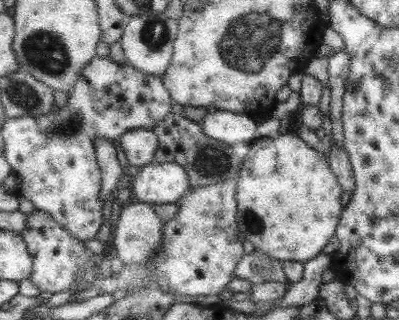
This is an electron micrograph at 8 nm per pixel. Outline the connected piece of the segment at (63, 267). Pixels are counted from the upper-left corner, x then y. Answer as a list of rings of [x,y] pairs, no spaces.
[[[36,209],[35,213],[29,217],[28,229],[20,233],[27,240],[35,256],[35,273],[32,274],[31,280],[35,281],[42,291],[52,293],[60,293],[68,289],[73,291],[81,271],[86,271],[88,267],[86,263],[92,261],[92,252],[86,247],[85,240],[77,238],[47,211]]]

